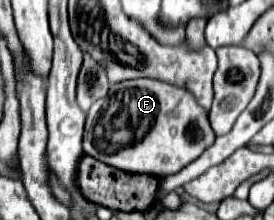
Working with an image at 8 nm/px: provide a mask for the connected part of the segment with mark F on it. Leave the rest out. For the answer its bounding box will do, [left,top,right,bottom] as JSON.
[83,79,215,177]

